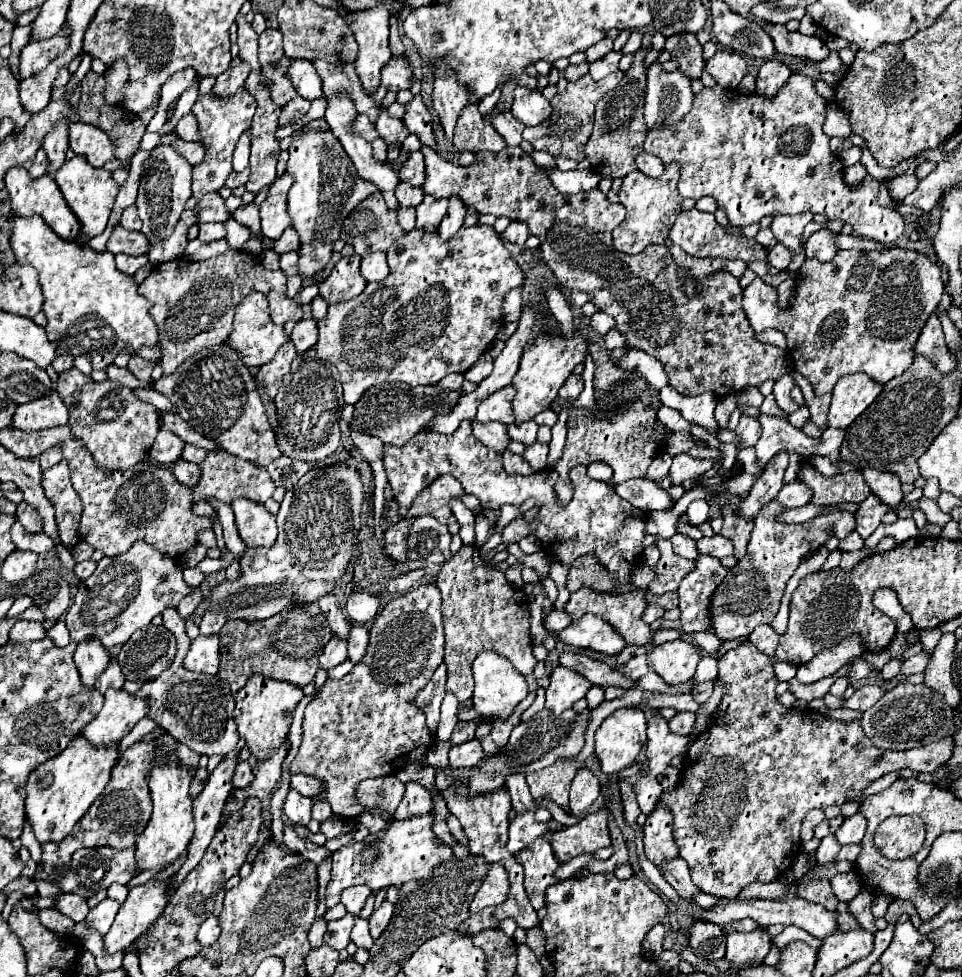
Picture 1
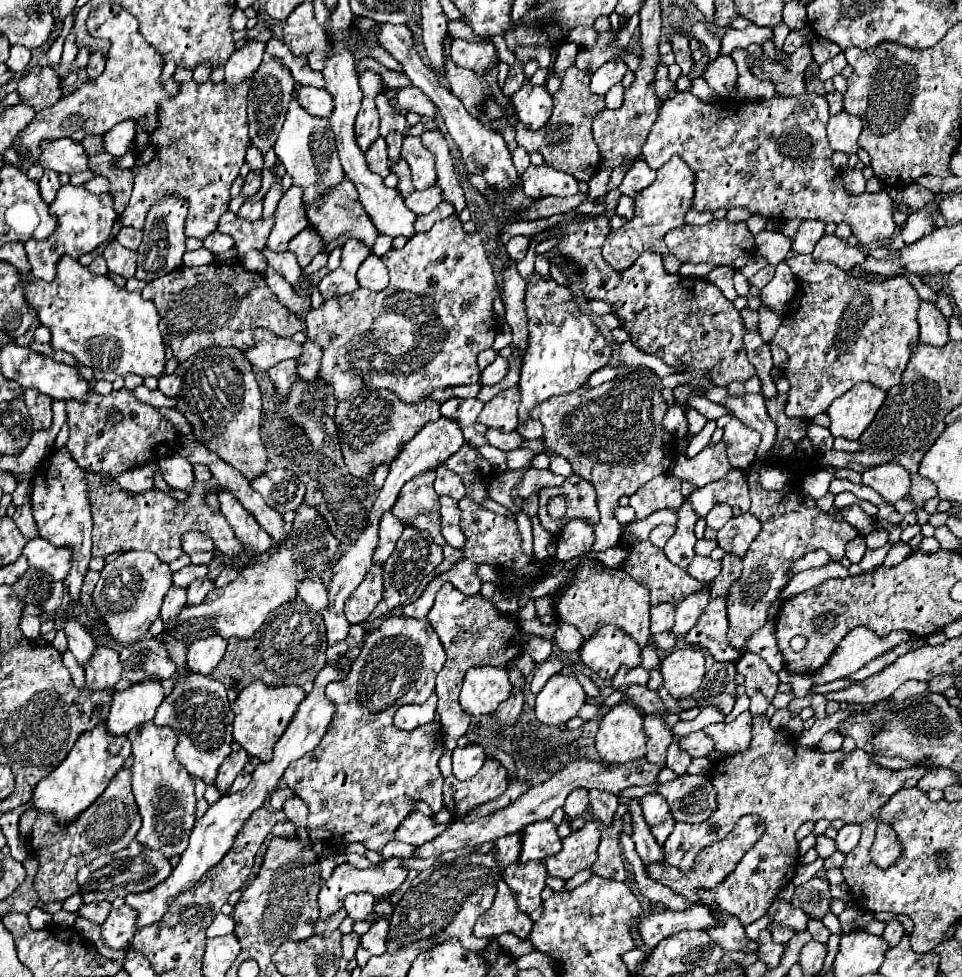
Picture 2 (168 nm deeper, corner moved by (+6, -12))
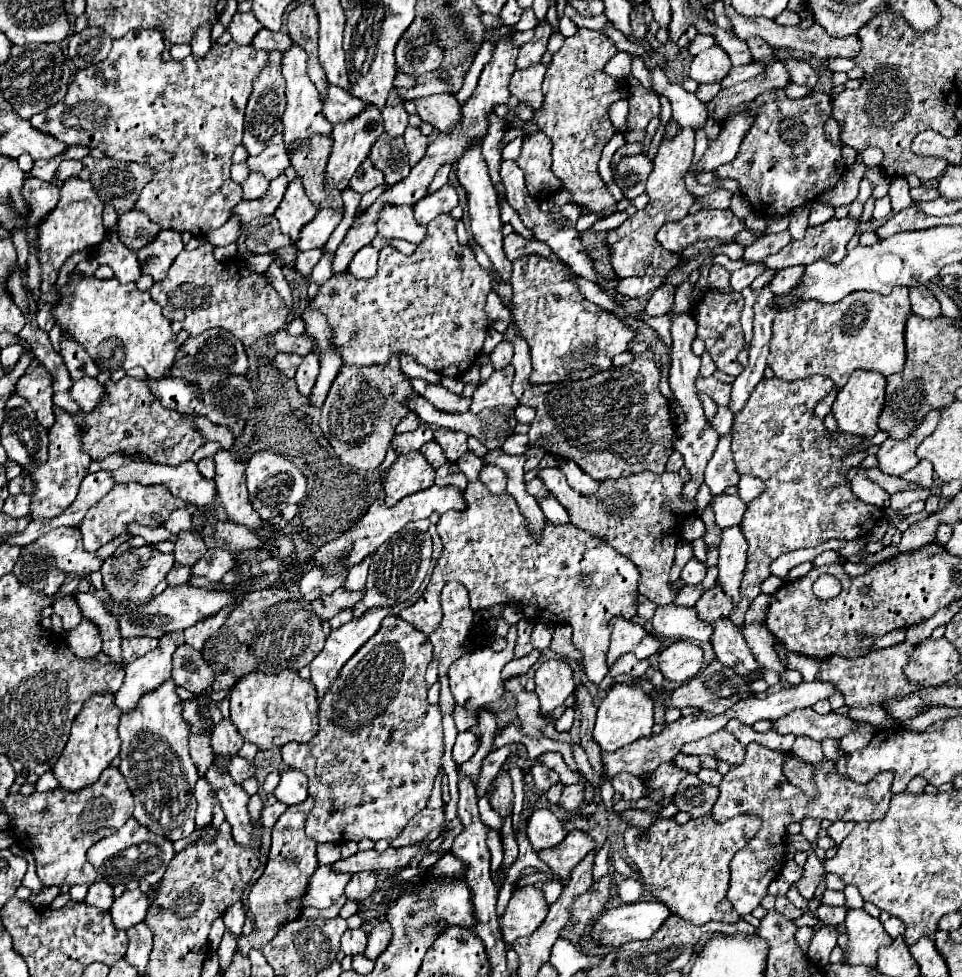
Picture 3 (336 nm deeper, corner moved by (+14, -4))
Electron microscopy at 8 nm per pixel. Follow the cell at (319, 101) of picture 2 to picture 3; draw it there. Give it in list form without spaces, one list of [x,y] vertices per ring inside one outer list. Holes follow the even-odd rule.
[[[327,86],[327,92],[321,98],[321,104],[323,104],[323,116],[331,124],[337,124],[337,122],[345,122],[351,116],[355,116],[357,112],[361,112],[367,102],[347,94],[339,86]]]

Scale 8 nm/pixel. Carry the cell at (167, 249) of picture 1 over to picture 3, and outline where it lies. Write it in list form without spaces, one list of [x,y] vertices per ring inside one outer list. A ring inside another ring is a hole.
[[[129,30],[123,38],[115,40],[113,42],[113,50],[109,52],[109,56],[95,64],[95,66],[89,66],[85,70],[79,70],[71,84],[69,84],[69,92],[65,94],[65,100],[61,100],[61,104],[53,104],[53,108],[45,110],[45,112],[39,112],[37,116],[31,118],[31,122],[35,124],[37,130],[41,132],[47,132],[51,136],[55,136],[57,140],[65,142],[67,146],[77,146],[77,144],[89,144],[91,148],[99,148],[105,152],[105,156],[113,158],[113,160],[129,160],[129,162],[137,162],[137,164],[147,164],[151,166],[151,170],[155,170],[155,178],[151,182],[145,184],[137,204],[135,204],[135,210],[141,210],[145,212],[149,218],[153,218],[157,224],[161,224],[163,228],[175,228],[179,232],[191,232],[193,236],[207,236],[211,230],[223,226],[229,218],[229,212],[235,204],[241,202],[241,196],[243,196],[243,190],[237,182],[231,180],[229,176],[229,168],[231,168],[231,156],[235,152],[235,148],[241,144],[241,136],[243,136],[243,116],[245,116],[245,104],[247,104],[247,98],[251,94],[251,82],[255,80],[255,76],[261,72],[261,68],[267,64],[267,52],[261,52],[261,50],[255,50],[253,46],[237,46],[235,42],[229,42],[227,46],[219,46],[219,44],[213,44],[211,50],[207,52],[207,56],[195,60],[193,56],[187,56],[187,60],[183,62],[175,62],[175,60],[169,60],[169,62],[163,62],[161,60],[161,52],[163,52],[163,40],[161,40],[161,34],[157,30]]]

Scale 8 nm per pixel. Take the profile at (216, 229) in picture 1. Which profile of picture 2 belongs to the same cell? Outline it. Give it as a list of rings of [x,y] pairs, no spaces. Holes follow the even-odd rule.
[[[213,232],[213,236],[209,236],[209,240],[203,242],[203,246],[217,256],[217,254],[223,254],[223,252],[227,252],[227,250],[233,248],[233,238],[229,234]]]

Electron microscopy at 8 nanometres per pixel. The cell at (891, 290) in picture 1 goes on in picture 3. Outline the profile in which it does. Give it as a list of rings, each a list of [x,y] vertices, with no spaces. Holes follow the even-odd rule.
[[[893,288],[889,296],[873,292],[851,292],[837,304],[817,304],[813,300],[801,300],[797,308],[781,310],[773,320],[773,338],[769,366],[781,380],[799,380],[815,374],[833,380],[835,388],[843,388],[853,370],[873,370],[881,376],[891,376],[903,370],[905,364],[905,324],[911,316],[909,288]]]

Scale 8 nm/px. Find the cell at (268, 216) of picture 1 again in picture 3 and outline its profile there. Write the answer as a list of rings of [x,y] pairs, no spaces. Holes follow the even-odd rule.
[[[301,178],[291,180],[281,204],[275,210],[275,218],[279,220],[281,232],[291,236],[291,240],[295,242],[299,236],[299,230],[307,222],[311,222],[315,218],[315,214],[317,214],[317,208],[307,198],[303,184],[301,184]]]

